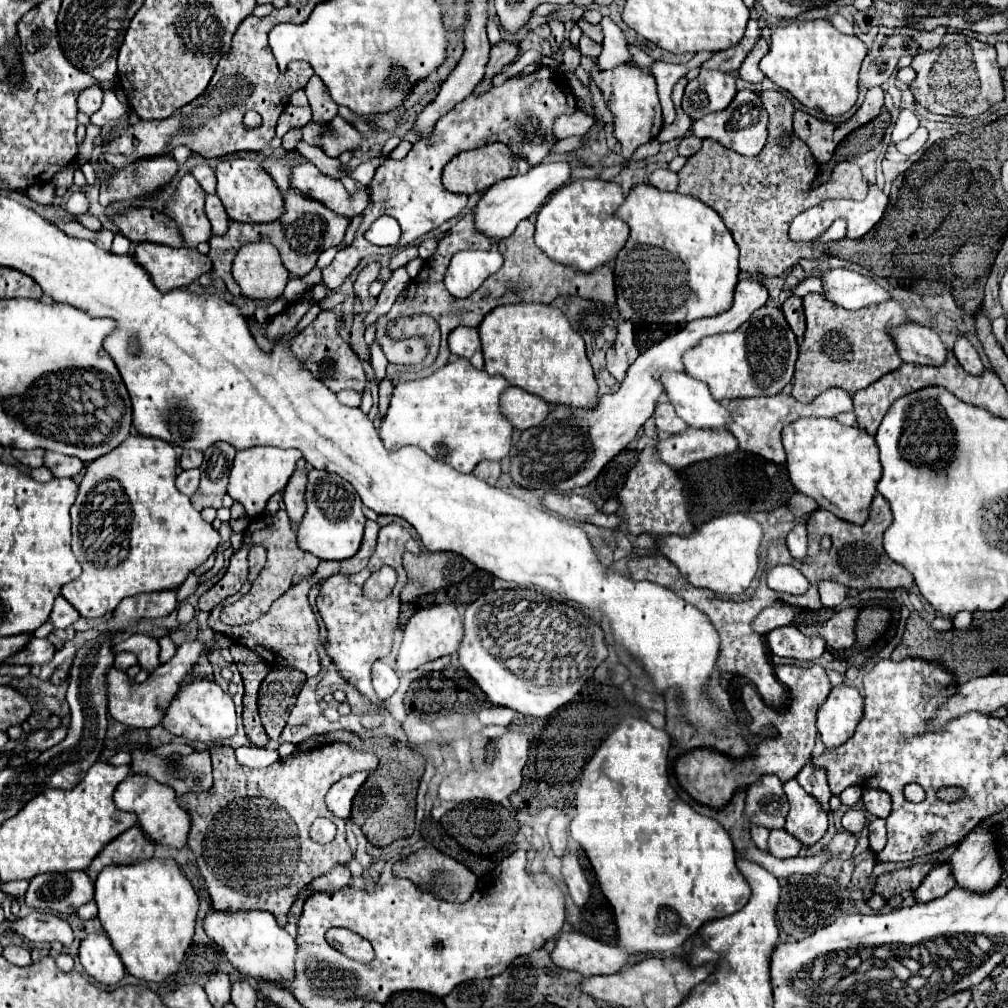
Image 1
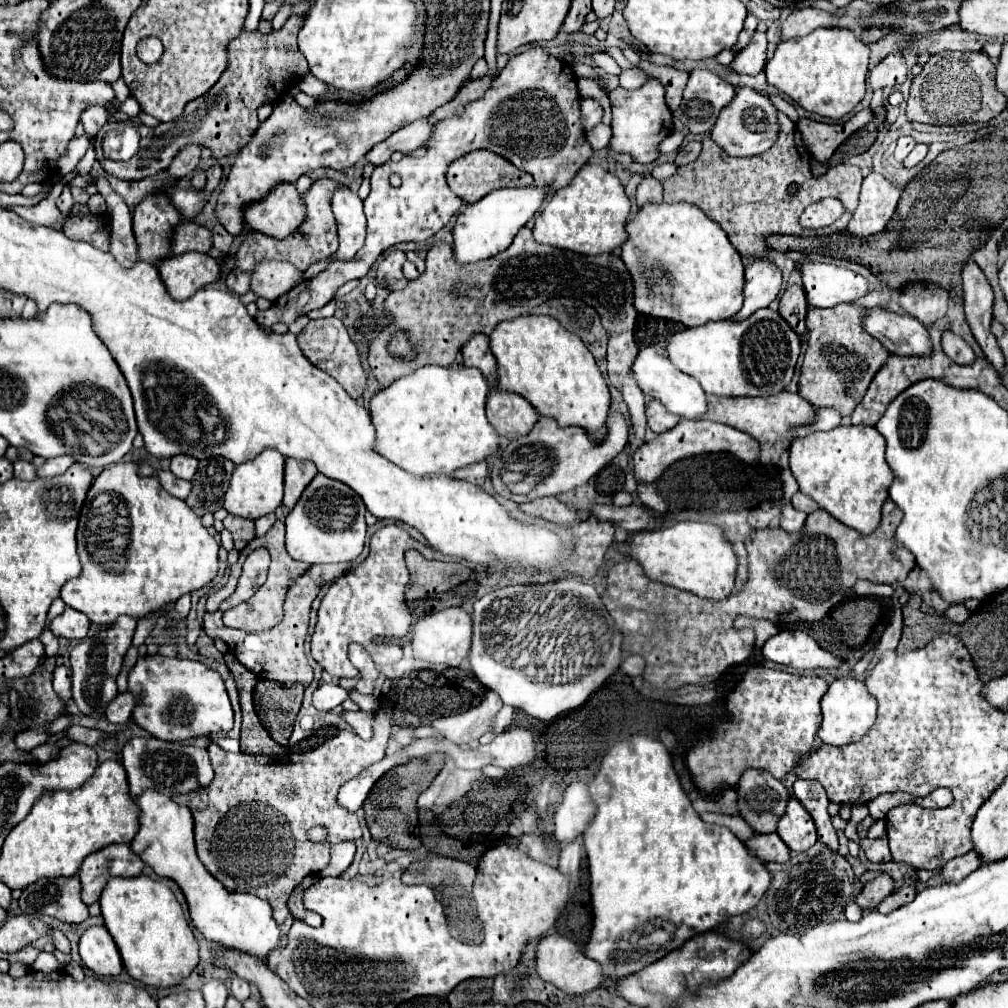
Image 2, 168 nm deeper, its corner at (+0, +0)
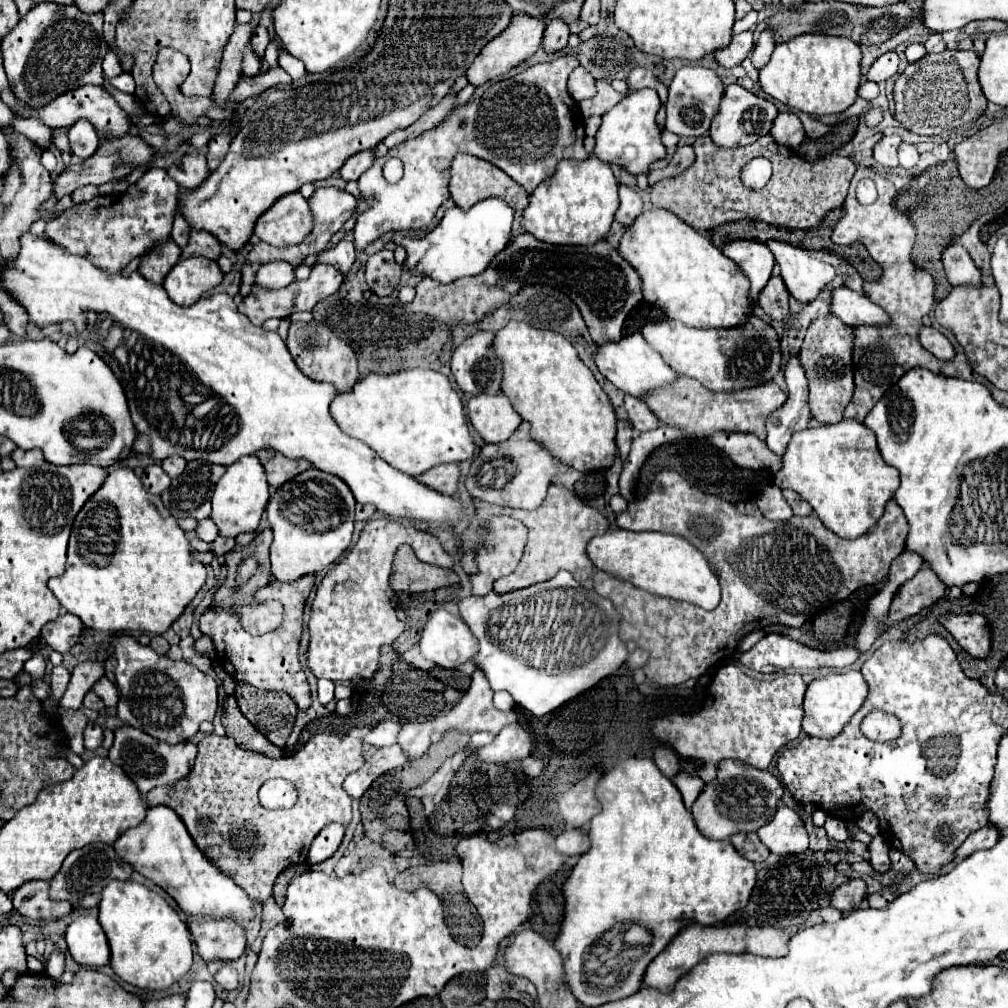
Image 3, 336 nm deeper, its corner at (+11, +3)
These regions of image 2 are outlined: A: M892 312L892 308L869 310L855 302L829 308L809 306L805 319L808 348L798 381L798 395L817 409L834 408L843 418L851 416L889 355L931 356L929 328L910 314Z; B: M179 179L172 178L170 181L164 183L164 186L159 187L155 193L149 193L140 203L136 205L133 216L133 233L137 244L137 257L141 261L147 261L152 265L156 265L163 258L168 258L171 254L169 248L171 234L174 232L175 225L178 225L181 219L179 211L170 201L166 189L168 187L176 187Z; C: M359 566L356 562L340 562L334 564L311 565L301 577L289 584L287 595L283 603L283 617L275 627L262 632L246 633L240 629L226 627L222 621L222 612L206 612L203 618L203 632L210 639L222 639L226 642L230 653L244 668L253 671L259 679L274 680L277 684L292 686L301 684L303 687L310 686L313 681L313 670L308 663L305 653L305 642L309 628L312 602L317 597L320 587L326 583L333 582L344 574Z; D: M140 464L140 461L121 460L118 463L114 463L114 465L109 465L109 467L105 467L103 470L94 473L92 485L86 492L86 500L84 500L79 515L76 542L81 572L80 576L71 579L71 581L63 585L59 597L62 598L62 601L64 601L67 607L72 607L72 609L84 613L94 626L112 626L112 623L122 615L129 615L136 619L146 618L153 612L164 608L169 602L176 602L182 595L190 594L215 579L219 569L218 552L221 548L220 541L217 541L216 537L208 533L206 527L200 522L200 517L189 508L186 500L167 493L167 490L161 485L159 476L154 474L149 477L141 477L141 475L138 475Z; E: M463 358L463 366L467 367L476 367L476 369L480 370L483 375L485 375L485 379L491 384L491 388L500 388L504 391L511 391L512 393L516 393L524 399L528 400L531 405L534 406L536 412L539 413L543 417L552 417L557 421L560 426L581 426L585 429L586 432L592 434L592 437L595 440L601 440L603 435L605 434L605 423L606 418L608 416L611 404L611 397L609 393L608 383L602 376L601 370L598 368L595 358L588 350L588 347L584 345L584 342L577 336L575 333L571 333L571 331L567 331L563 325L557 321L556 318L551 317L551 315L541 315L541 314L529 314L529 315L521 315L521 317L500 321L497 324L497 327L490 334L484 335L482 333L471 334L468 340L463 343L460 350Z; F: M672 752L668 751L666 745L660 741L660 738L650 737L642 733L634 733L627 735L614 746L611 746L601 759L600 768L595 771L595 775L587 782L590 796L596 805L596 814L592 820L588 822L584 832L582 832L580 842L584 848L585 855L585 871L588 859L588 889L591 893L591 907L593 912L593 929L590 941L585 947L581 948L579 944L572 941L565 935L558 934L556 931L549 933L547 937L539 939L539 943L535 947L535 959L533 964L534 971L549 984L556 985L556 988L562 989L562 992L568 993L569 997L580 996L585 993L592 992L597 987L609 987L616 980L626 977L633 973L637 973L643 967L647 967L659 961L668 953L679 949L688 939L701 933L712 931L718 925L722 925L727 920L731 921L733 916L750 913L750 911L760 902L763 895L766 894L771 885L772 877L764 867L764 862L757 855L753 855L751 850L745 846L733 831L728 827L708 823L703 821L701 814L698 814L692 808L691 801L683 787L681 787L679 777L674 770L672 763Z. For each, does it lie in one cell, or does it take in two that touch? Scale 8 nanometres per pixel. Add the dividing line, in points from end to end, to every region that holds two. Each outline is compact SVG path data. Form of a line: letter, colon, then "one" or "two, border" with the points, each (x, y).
A: two, border (868, 309), (863, 318), (863, 328), (891, 353)
B: one
C: one
D: one
E: two, border (488, 336), (489, 349), (496, 364), (497, 387)
F: two, border (583, 948), (587, 956), (595, 959), (601, 965), (604, 973), (603, 985)

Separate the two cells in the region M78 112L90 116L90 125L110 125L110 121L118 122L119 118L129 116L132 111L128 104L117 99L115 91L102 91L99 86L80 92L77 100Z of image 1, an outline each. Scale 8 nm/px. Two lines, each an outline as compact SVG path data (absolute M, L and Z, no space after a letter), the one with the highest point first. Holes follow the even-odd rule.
M99 86L80 92L77 100L78 112L84 113L88 116L94 115L103 103L103 91Z
M103 91L103 103L94 115L90 116L90 125L110 125L110 121L118 122L119 118L129 116L128 112L132 111L128 104L124 104L117 99L115 91Z

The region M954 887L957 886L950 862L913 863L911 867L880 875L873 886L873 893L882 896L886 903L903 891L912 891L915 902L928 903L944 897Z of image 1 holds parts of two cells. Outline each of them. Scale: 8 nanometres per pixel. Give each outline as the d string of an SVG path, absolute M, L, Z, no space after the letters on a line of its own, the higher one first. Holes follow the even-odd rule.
M950 862L936 863L914 890L915 902L928 903L933 899L939 899L954 887L957 886Z
M913 863L911 867L880 875L873 886L873 893L882 896L886 903L891 897L900 896L903 891L914 892L933 866L934 863Z

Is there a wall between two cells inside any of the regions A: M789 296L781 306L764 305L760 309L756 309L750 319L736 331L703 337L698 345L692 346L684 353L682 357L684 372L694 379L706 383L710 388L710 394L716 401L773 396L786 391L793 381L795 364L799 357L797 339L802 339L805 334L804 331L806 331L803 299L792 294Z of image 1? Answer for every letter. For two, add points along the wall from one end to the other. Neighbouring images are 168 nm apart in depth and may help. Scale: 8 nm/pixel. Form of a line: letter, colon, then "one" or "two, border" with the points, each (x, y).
A: two, border (780, 306), (787, 325), (797, 338)

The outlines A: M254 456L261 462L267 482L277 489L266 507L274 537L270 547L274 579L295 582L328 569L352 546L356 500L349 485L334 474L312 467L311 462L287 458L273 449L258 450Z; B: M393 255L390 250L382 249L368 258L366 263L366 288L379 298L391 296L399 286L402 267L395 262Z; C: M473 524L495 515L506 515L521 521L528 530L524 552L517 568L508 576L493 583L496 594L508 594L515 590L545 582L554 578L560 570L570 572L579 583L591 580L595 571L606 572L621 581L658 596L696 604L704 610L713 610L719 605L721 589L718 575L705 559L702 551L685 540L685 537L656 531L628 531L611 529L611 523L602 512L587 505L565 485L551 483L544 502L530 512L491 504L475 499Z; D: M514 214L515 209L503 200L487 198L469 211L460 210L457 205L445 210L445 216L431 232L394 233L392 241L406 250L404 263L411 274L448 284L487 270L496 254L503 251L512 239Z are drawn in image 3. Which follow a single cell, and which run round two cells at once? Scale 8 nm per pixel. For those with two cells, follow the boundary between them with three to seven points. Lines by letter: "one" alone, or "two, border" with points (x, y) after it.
A: two, border (311, 467), (297, 473), (277, 489)
B: one
C: two, border (611, 529), (595, 535), (585, 548), (586, 554), (595, 570)
D: one

